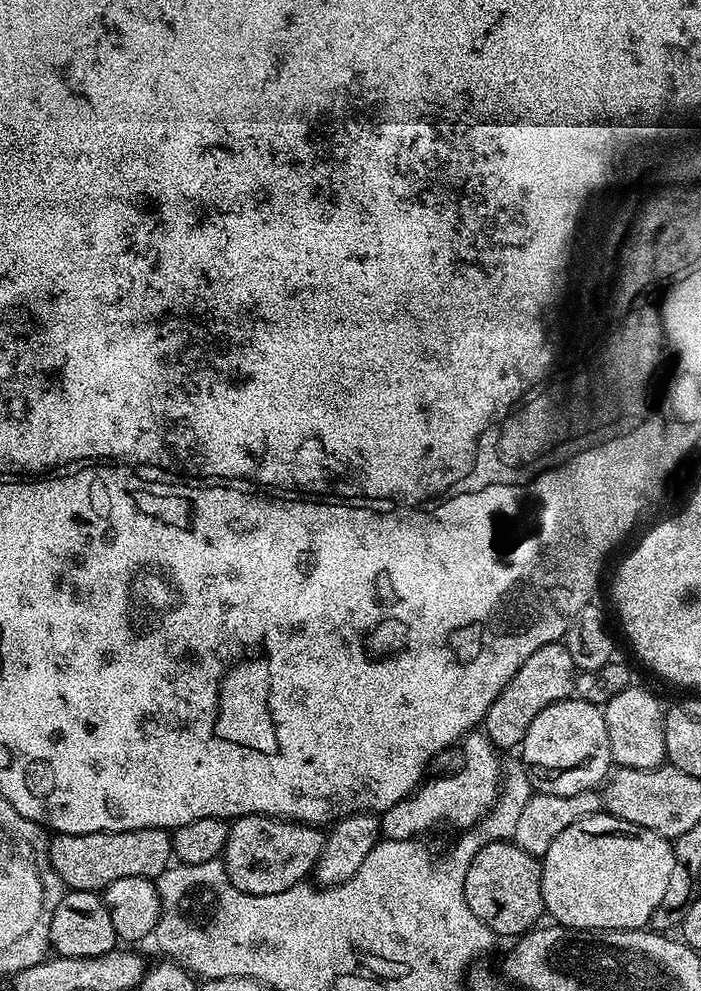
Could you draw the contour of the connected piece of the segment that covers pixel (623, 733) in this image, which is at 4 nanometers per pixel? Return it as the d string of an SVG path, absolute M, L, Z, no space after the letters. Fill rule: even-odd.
M629 686L626 690L622 690L622 694L610 698L610 702L603 705L602 711L606 718L606 734L610 734L612 758L620 768L659 768L666 760L666 734L664 733L666 708L665 705L662 706L656 701L654 693L636 687Z

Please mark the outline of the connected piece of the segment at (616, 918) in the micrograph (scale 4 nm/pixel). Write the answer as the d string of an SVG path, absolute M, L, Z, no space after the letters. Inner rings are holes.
M601 810L594 816L587 816L578 822L574 822L570 826L566 826L566 830L562 830L562 834L558 834L558 838L554 838L554 842L550 842L550 850L546 850L546 854L542 858L540 865L540 873L542 874L542 898L544 899L544 907L547 915L553 916L557 925L566 928L575 928L577 930L640 930L645 927L644 924L656 912L656 907L663 902L668 896L668 887L672 884L672 875L678 872L676 862L676 849L673 841L667 836L659 836L654 834L648 828L642 826L634 826L630 822L622 822L618 818L608 815L607 812Z

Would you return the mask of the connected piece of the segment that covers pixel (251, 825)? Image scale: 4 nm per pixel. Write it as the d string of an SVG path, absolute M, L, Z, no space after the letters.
M238 816L231 821L228 830L228 841L222 855L224 869L232 885L240 892L245 892L251 896L285 892L301 883L307 877L304 875L307 872L309 875L315 869L324 849L325 839L325 833L319 827L311 824L302 824L294 820L281 820L274 816Z

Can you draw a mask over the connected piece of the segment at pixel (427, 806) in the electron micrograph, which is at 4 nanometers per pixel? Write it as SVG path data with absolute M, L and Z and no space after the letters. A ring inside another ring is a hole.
M480 730L469 732L463 744L464 769L461 772L453 776L440 776L437 780L429 779L405 800L379 813L383 839L415 841L416 836L438 827L440 823L449 824L455 830L467 830L496 805L502 771L501 757L496 757L499 756L498 749L488 742L488 737Z

